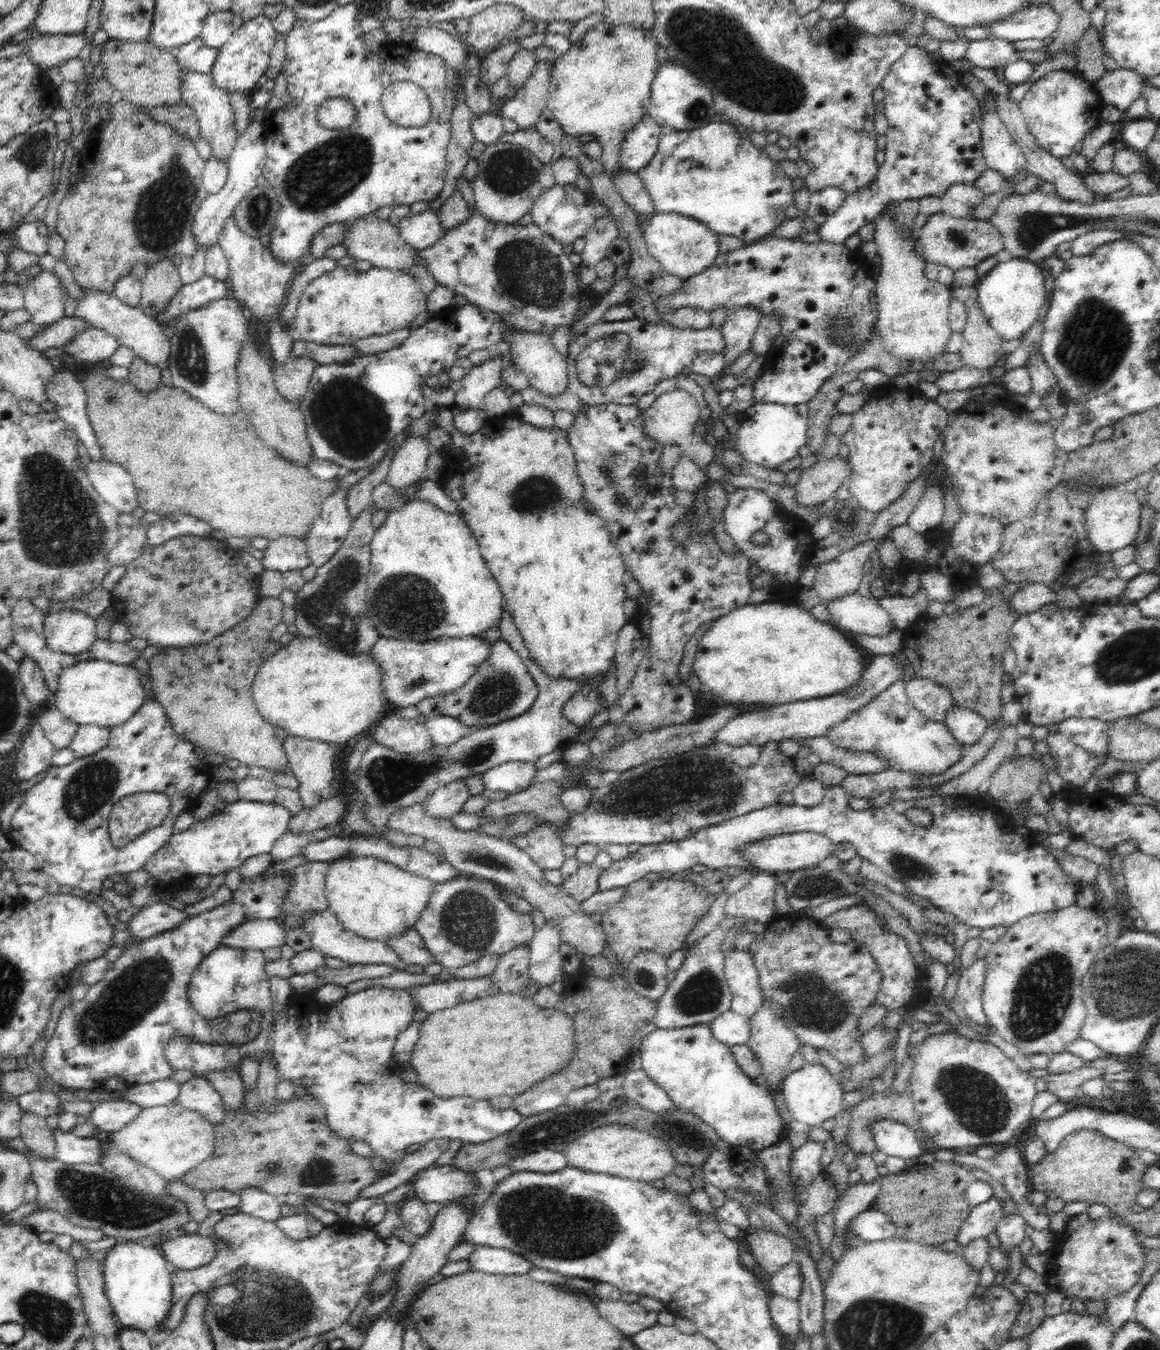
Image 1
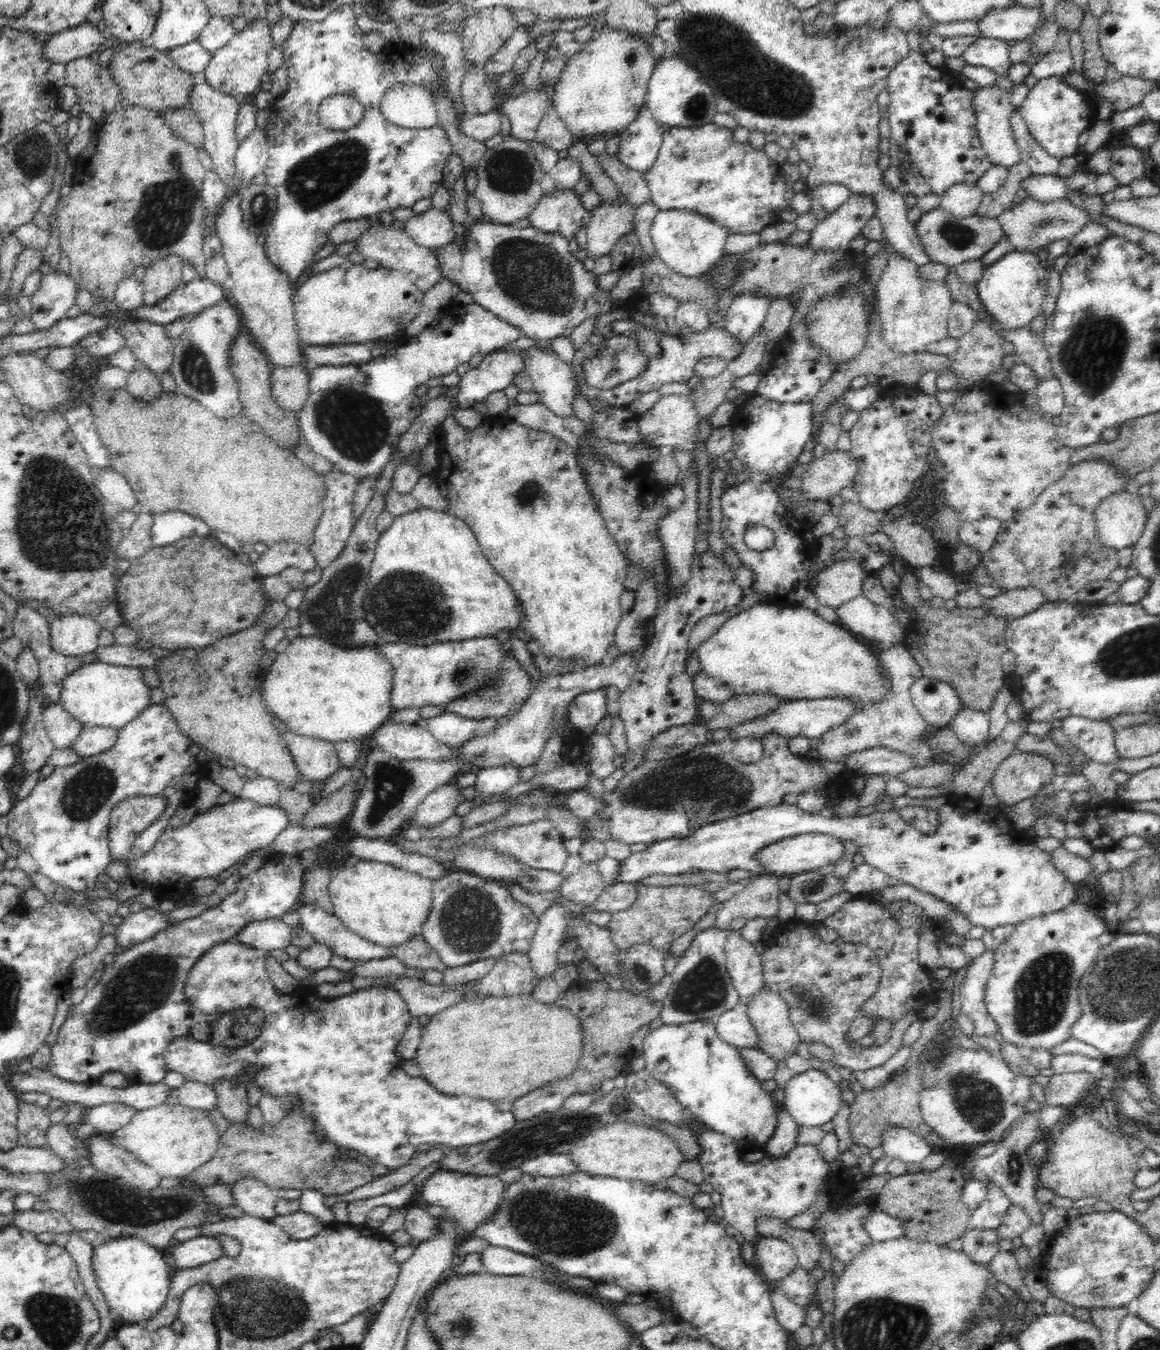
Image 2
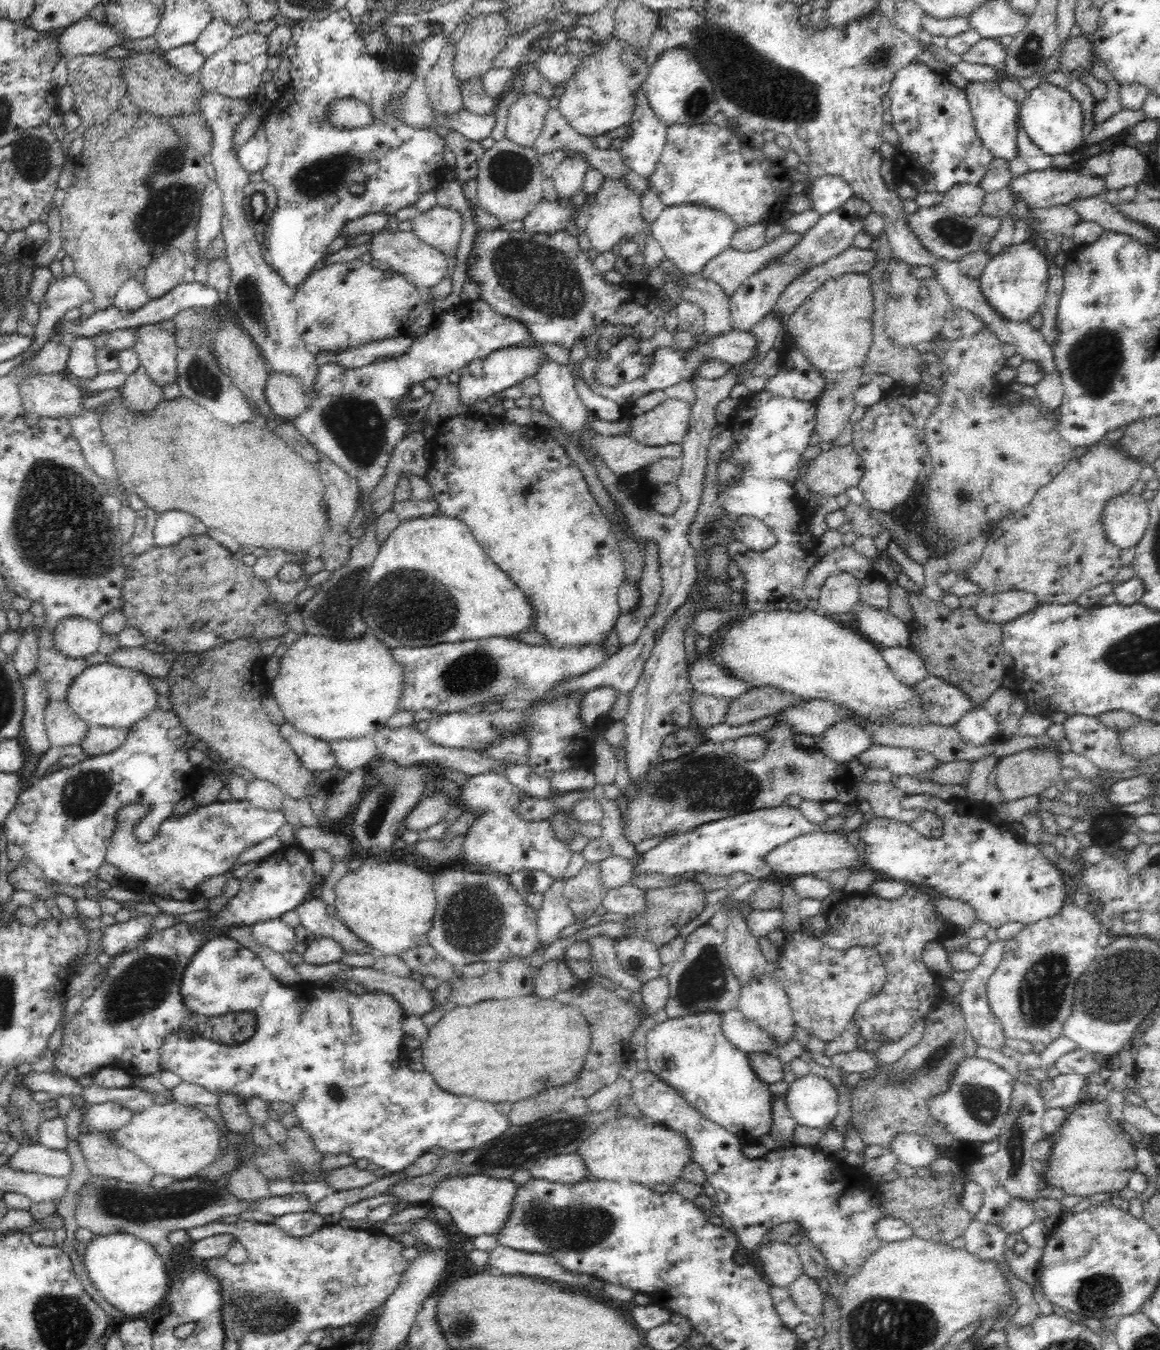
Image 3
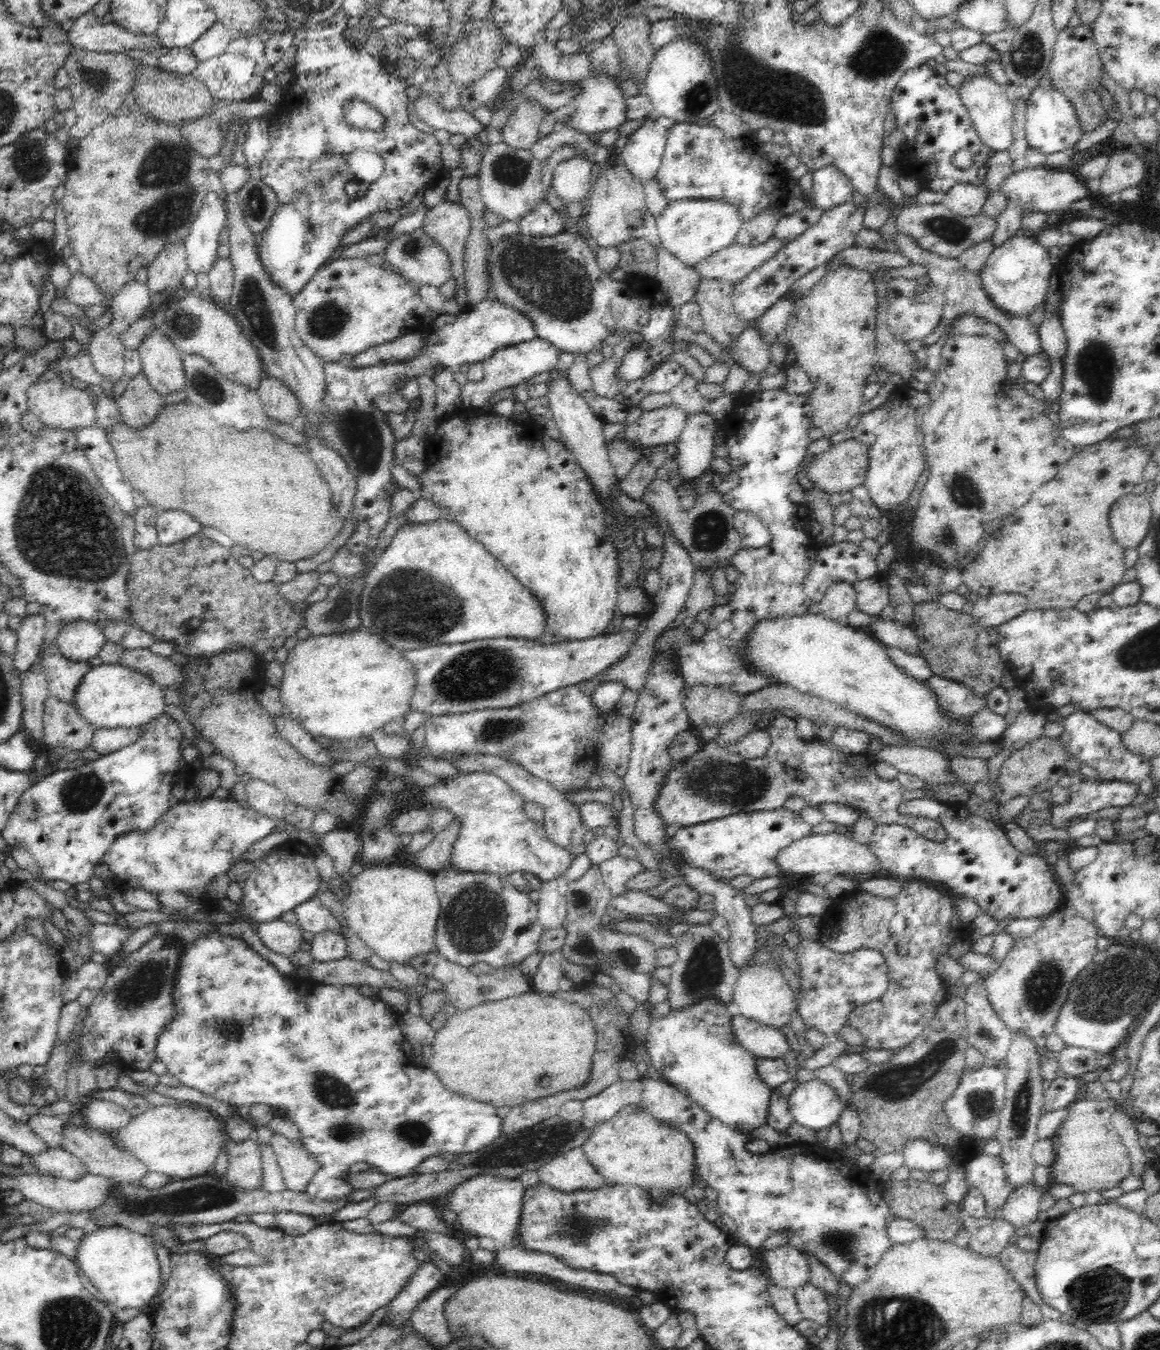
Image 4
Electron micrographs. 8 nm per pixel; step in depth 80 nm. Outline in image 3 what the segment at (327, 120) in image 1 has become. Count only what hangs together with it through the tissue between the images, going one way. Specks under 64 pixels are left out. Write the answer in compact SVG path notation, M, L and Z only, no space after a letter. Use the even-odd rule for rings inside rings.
M355 98L335 99L328 106L326 117L334 127L351 129L372 124L370 107Z

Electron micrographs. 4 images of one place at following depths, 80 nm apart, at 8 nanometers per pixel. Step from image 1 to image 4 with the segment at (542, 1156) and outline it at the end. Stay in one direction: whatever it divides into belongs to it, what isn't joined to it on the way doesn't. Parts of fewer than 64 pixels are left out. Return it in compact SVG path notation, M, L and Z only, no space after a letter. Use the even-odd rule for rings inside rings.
M582 1147L569 1150L538 1168L543 1184L564 1193L582 1191L582 1188L602 1188L604 1177L592 1167Z

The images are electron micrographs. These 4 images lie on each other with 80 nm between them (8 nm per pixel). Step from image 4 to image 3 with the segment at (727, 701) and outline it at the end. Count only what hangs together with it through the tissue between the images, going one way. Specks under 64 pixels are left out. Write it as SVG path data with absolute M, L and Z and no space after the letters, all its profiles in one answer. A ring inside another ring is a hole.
M694 691L690 702L694 725L707 728L723 722L723 717L727 716L728 708L730 708L731 700Z

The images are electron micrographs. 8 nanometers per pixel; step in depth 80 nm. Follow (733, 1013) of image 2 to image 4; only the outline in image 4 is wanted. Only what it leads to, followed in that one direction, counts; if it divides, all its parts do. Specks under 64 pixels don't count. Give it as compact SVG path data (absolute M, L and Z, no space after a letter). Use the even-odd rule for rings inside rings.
M740 1014L732 1016L732 1035L736 1040L740 1041L740 1045L748 1052L751 1052L757 1058L786 1058L791 1055L790 1042L784 1035L781 1029L776 1027L766 1026L758 1021L753 1021L751 1018L746 1018Z

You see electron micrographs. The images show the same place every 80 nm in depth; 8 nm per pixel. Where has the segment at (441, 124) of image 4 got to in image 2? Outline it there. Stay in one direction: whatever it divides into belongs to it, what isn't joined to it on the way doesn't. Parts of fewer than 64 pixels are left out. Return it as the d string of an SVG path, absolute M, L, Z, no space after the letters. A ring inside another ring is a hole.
M492 111L486 114L462 113L457 118L458 128L468 138L483 142L500 132L500 111Z

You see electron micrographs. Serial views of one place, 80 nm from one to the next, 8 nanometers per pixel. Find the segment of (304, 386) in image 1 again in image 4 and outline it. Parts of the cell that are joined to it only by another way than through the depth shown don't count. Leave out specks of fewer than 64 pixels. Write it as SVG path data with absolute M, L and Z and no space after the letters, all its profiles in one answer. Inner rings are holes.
M264 377L257 390L264 412L274 421L292 424L298 416L299 400L288 385Z

